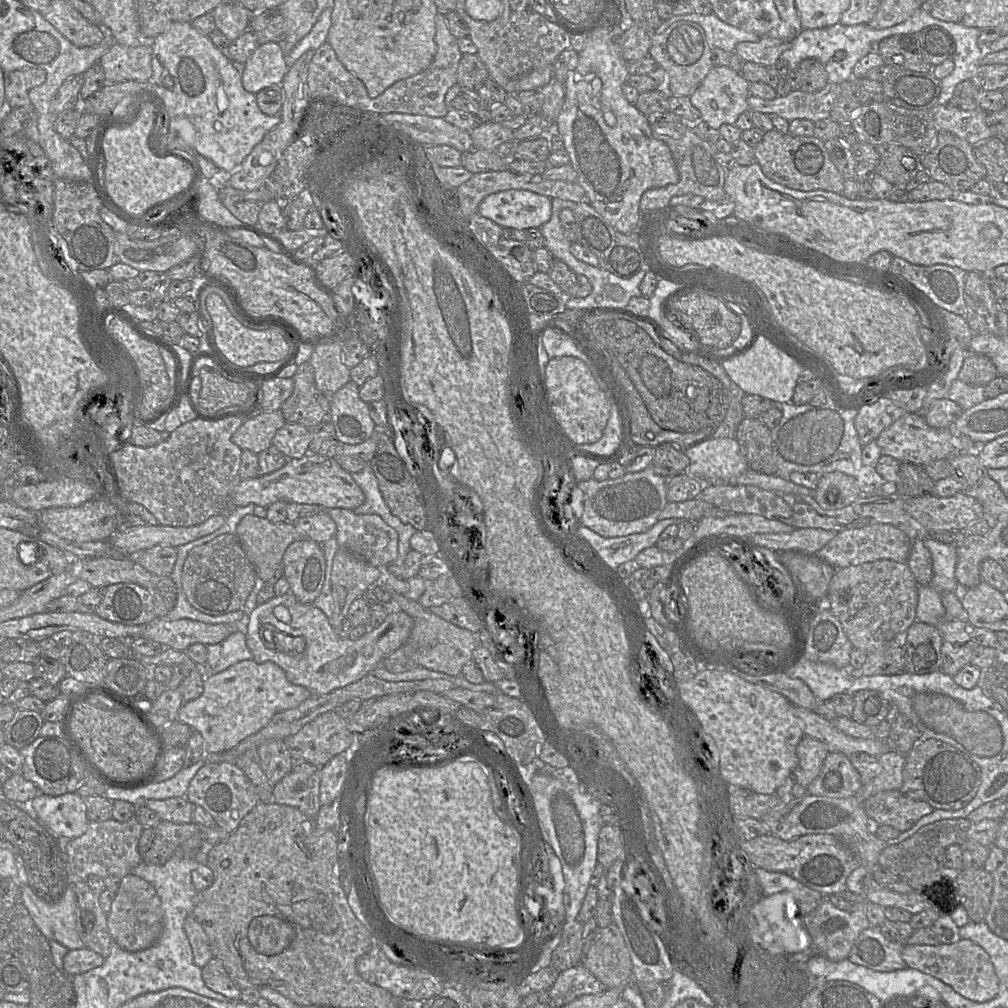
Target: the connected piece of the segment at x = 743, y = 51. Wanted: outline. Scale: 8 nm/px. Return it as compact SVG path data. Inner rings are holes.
M761 37L757 42L738 43L734 52L743 61L751 61L768 67L780 58L781 54L790 47L790 43L771 37Z

